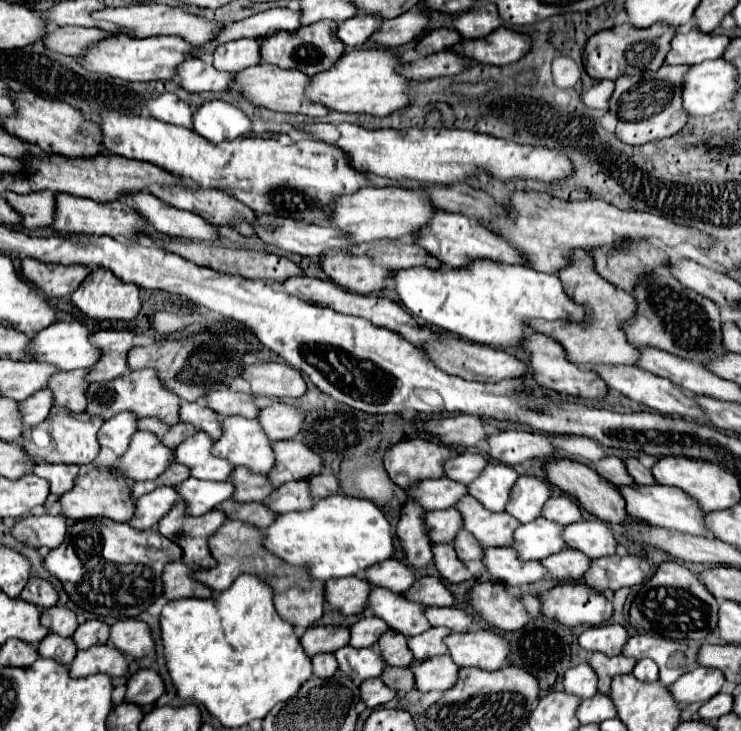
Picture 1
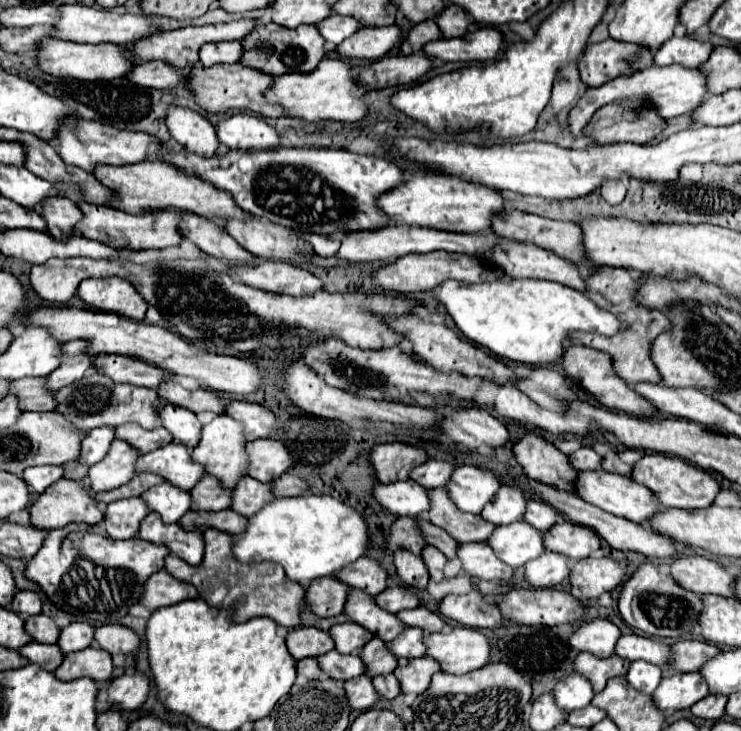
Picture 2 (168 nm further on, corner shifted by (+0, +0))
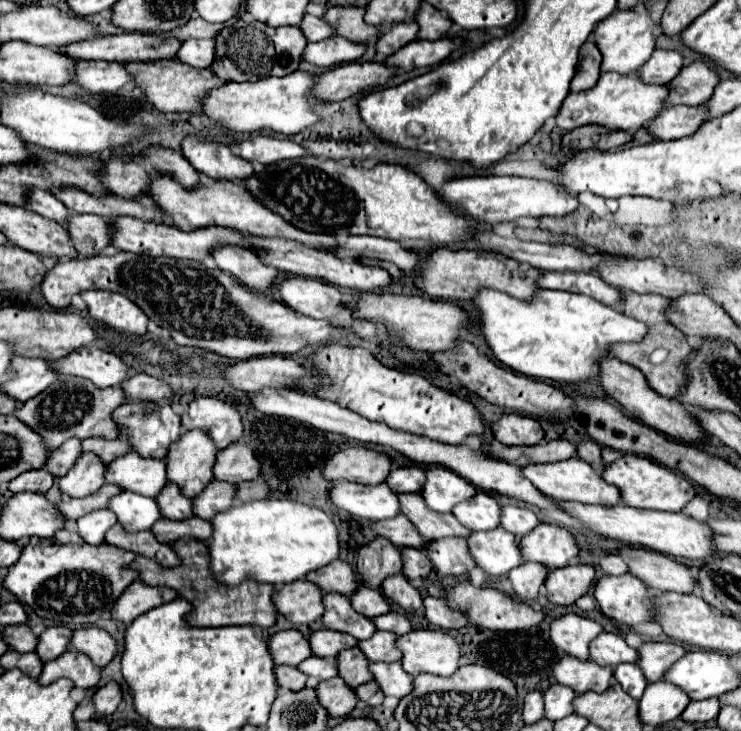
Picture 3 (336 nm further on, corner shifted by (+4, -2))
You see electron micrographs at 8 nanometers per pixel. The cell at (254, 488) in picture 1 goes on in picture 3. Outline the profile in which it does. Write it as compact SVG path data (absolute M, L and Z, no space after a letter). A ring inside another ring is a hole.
M167 484L167 488L163 488L161 496L157 496L155 502L159 502L159 512L163 512L161 518L185 520L185 518L193 516L193 512L191 512L193 500L181 496L181 492L175 484Z

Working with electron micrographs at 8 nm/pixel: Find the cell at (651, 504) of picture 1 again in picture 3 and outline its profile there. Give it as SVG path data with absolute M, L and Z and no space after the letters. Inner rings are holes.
M581 458L559 460L559 462L551 462L551 464L529 464L529 466L523 466L521 472L523 472L523 476L527 476L527 480L531 480L535 484L535 488L539 488L539 492L543 492L549 498L577 500L583 504L601 504L601 506L619 504L619 500L621 500L619 490L613 488L611 484L603 482L603 478Z

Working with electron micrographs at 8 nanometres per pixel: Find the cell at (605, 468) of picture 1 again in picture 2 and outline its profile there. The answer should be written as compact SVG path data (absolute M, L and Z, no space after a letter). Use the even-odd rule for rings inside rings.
M583 446L577 452L573 452L569 456L569 460L577 470L597 470L601 466L601 462L603 462L603 458L589 446Z

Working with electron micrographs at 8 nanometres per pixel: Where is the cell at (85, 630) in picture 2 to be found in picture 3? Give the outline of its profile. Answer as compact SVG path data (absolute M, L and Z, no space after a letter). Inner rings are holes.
M51 626L45 628L39 636L37 636L37 656L41 656L43 662L55 660L57 656L61 656L67 648L69 648L69 640L71 640L73 630L69 626Z

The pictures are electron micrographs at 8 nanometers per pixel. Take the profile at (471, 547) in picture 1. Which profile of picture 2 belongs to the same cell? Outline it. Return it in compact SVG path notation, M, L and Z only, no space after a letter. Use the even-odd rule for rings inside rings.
M419 518L419 526L431 546L437 546L447 558L457 558L455 550L459 548L459 544L455 542L455 538L451 538L447 532L439 530L439 526L433 526L427 518Z

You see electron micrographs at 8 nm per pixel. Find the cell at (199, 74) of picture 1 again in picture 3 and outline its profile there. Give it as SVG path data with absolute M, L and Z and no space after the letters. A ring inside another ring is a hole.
M79 60L73 74L73 84L93 92L93 94L107 94L117 92L125 84L131 84L131 74L125 72L123 64L119 62L103 62L103 60Z

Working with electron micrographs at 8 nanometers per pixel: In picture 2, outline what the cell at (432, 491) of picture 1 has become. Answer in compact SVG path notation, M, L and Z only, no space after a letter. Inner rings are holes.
M403 480L395 484L375 484L375 500L397 516L421 516L431 508L429 488L417 486L417 482Z

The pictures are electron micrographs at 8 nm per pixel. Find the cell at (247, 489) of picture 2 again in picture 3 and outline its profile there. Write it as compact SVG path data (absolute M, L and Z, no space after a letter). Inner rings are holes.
M211 480L211 484L207 484L207 488L203 488L199 496L195 496L195 516L209 520L217 512L227 510L233 504L233 498L235 498L233 484Z

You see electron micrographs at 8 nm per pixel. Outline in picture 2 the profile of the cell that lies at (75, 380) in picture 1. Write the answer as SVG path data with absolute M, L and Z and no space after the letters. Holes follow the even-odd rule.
M21 378L11 382L9 390L19 398L21 410L55 410L55 392L47 390L47 378Z

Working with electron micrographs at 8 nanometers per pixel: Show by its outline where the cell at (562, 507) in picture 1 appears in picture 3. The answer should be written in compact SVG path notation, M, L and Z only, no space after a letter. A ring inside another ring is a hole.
M503 506L503 518L501 518L501 528L507 532L513 532L515 536L525 536L539 524L539 518L533 510L525 506Z

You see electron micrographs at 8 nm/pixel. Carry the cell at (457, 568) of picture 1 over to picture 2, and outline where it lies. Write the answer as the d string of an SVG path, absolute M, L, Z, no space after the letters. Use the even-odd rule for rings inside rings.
M425 546L423 552L421 552L427 568L429 568L429 574L435 582L441 582L443 580L443 568L447 564L447 558L441 550L435 550L435 546Z

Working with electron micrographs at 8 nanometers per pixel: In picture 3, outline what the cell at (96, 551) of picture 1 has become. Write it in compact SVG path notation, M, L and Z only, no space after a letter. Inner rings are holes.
M59 530L51 538L31 538L23 544L19 562L15 562L3 578L3 588L33 608L41 618L63 624L93 624L107 616L121 592L137 580L139 574L125 568L135 558L137 556L127 550L109 544L91 546L75 532Z

